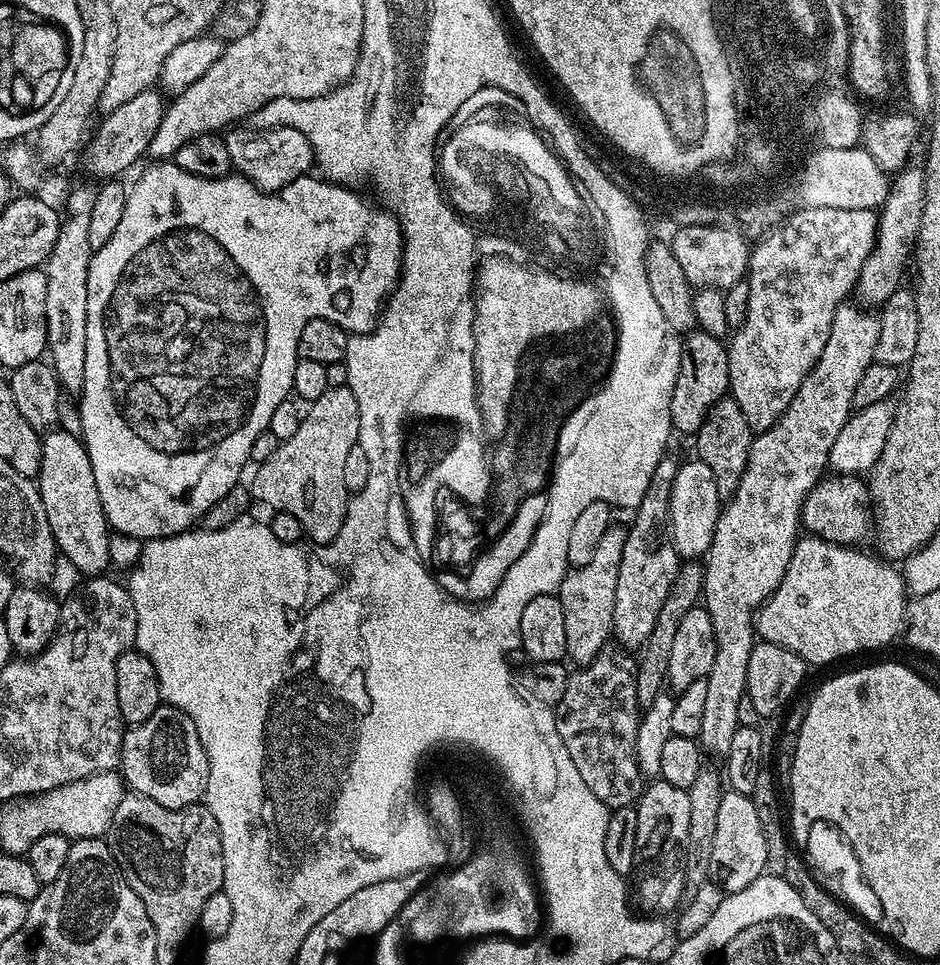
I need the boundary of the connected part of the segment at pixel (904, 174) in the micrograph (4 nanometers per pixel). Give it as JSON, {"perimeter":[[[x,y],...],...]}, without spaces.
{"perimeter":[[[905,166],[895,173],[888,189],[884,207],[879,209],[876,225],[876,244],[866,258],[864,271],[854,289],[854,296],[861,305],[876,310],[884,305],[902,287],[900,275],[904,272],[906,260],[914,250],[916,236],[920,233],[922,206],[924,205],[924,169]]]}

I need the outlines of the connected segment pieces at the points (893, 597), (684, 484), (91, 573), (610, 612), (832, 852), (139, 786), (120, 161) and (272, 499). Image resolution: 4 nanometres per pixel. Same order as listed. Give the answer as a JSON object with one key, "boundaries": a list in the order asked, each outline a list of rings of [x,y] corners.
{"boundaries":[[[[811,534],[805,537],[797,539],[782,582],[756,613],[755,635],[763,643],[777,644],[798,654],[808,666],[832,664],[843,656],[880,648],[899,632],[901,635],[906,624],[906,589],[901,569],[871,551],[859,552],[859,547],[831,544]]],[[[692,458],[689,464],[681,463],[677,467],[674,486],[670,490],[668,523],[676,552],[682,558],[700,558],[707,553],[714,538],[721,507],[718,485],[714,482],[714,473],[710,471],[710,466],[706,466],[706,462],[698,458]]],[[[48,430],[40,441],[42,446],[42,462],[38,487],[42,506],[46,506],[46,522],[50,522],[50,530],[54,534],[59,555],[64,556],[81,572],[81,577],[96,578],[108,568],[112,560],[113,533],[108,526],[108,519],[102,510],[102,498],[98,498],[98,482],[94,482],[94,466],[90,466],[90,454],[84,448],[83,439],[66,434],[61,430]]],[[[613,526],[602,534],[594,555],[586,566],[572,568],[564,575],[564,581],[560,583],[558,595],[562,602],[562,614],[566,614],[566,650],[567,659],[573,660],[573,665],[583,666],[591,662],[603,648],[609,643],[612,636],[612,623],[614,622],[614,590],[618,586],[618,566],[622,562],[622,550],[624,549],[625,529]]],[[[816,818],[809,824],[811,825],[806,832],[804,854],[814,869],[814,875],[820,885],[834,895],[837,900],[843,901],[866,924],[870,926],[882,924],[885,921],[882,902],[879,901],[878,894],[866,882],[861,864],[853,852],[853,847],[850,846],[849,840],[836,826],[825,820]]],[[[167,706],[154,710],[146,722],[133,724],[125,731],[118,768],[125,785],[135,795],[150,798],[167,808],[201,803],[208,785],[206,750],[194,722],[182,710]]],[[[156,90],[143,92],[118,110],[107,113],[100,124],[100,130],[96,138],[87,145],[88,168],[99,179],[104,182],[113,178],[120,178],[120,175],[139,158],[143,152],[147,153],[152,146],[152,139],[164,123],[166,111],[165,101],[160,101],[161,93]]],[[[347,386],[328,387],[326,394],[311,401],[307,408],[294,436],[280,443],[278,450],[255,469],[256,477],[250,483],[250,491],[259,503],[261,500],[269,504],[269,509],[294,514],[294,518],[302,522],[305,537],[311,543],[331,544],[342,530],[348,513],[346,457],[358,444],[358,398],[354,398]]]]}

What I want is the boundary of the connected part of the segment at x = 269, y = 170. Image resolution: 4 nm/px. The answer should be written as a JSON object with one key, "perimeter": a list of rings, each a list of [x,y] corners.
{"perimeter":[[[277,127],[276,132],[268,132],[265,136],[232,136],[227,137],[228,153],[232,159],[232,167],[241,176],[245,176],[253,186],[261,191],[275,194],[295,183],[303,176],[309,175],[314,168],[314,157],[310,142],[298,130]]]}

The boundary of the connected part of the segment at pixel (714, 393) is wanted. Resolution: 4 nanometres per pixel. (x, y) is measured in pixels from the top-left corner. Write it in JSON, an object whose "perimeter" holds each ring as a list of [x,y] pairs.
{"perimeter":[[[695,330],[687,334],[680,353],[678,382],[674,382],[674,394],[670,398],[670,418],[677,433],[696,433],[706,422],[706,414],[723,396],[729,395],[730,362],[728,349],[724,340],[710,334]]]}

